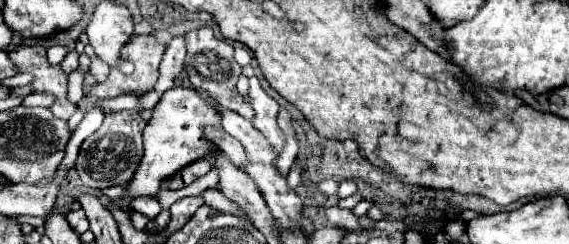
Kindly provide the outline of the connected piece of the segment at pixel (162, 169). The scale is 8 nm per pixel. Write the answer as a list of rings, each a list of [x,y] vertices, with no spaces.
[[[180,85],[168,89],[162,95],[162,101],[158,101],[158,105],[152,109],[152,117],[144,129],[144,157],[128,185],[128,195],[132,199],[140,195],[156,195],[160,189],[160,181],[172,177],[196,159],[210,157],[216,145],[204,137],[204,127],[208,125],[220,127],[220,115],[214,107],[204,103],[194,89],[186,89]]]

